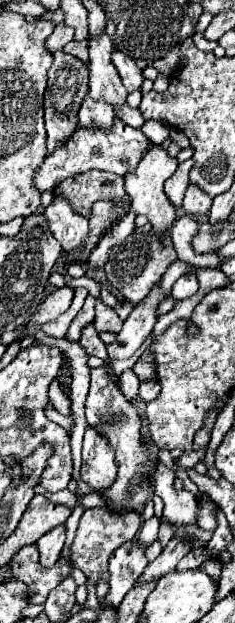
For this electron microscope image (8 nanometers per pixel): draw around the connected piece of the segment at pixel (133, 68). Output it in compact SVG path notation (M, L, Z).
M113 50L111 60L113 60L113 64L115 64L115 68L117 68L117 72L119 72L119 76L121 76L123 84L125 84L125 88L129 92L137 90L143 84L143 72L141 72L141 68L127 54L123 54L119 50Z

